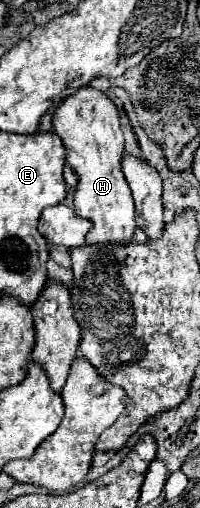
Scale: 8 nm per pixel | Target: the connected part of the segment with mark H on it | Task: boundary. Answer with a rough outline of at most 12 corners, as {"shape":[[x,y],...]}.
{"shape":[[82,87],[54,109],[80,177],[86,245],[128,245],[136,221],[116,105]]}

